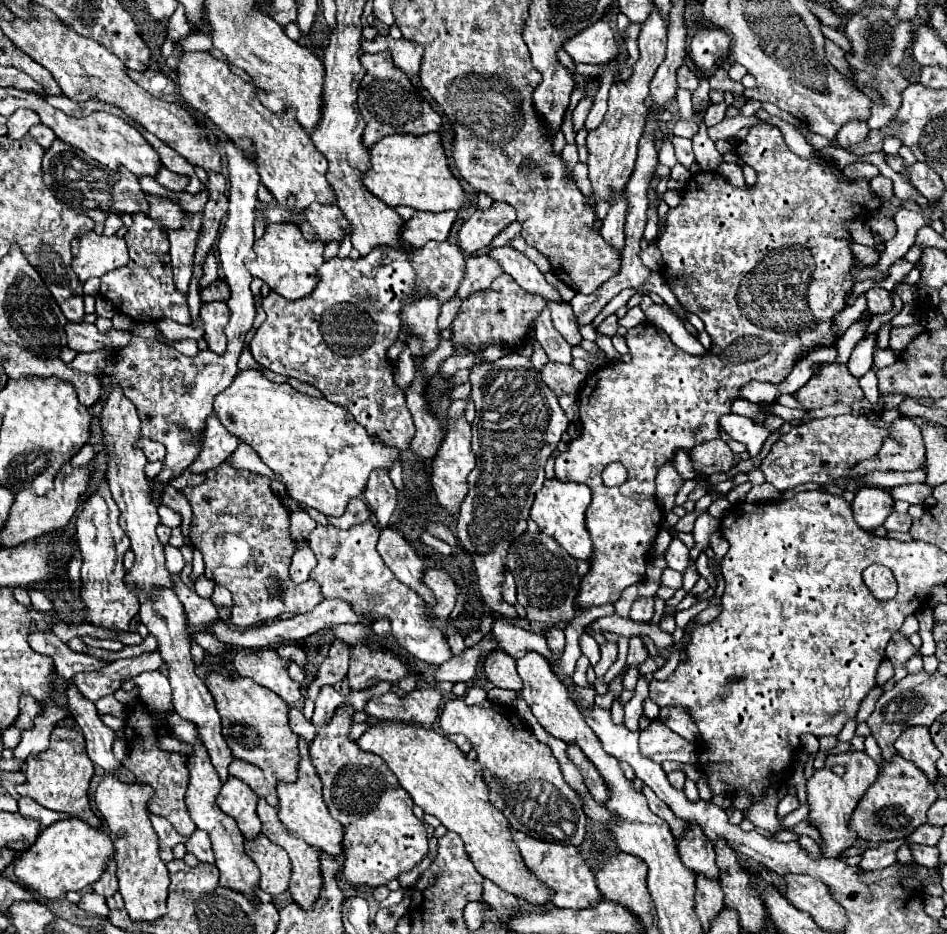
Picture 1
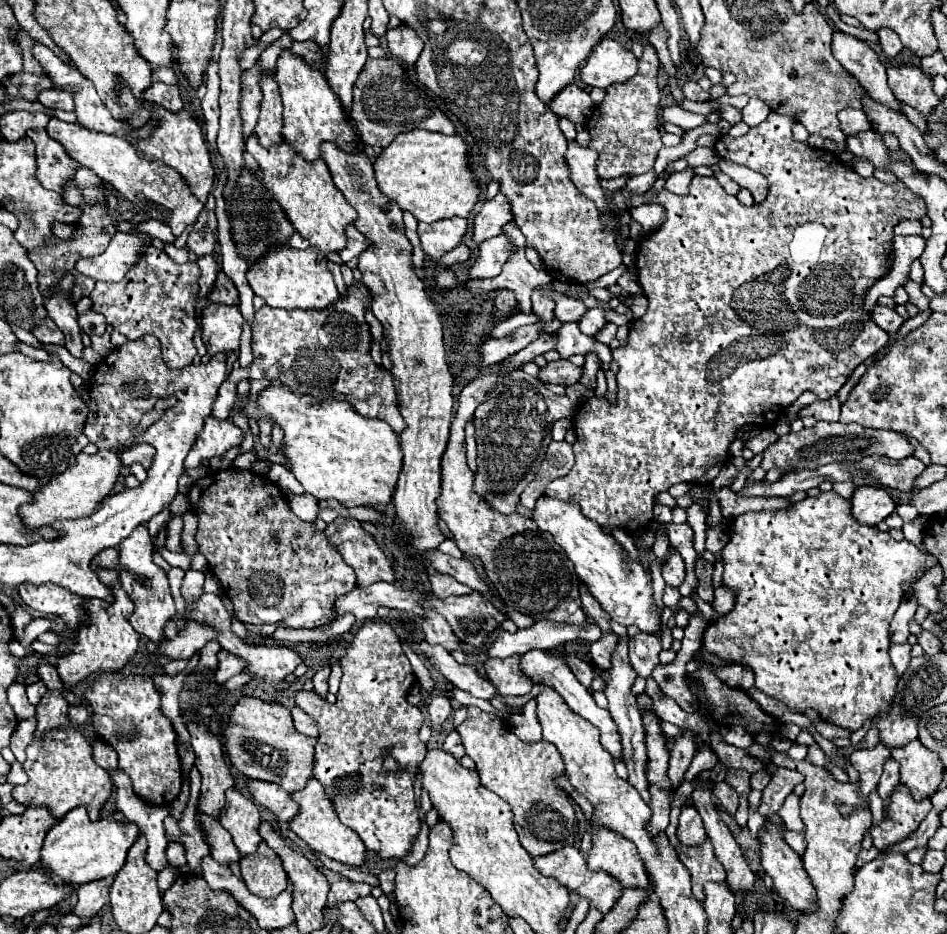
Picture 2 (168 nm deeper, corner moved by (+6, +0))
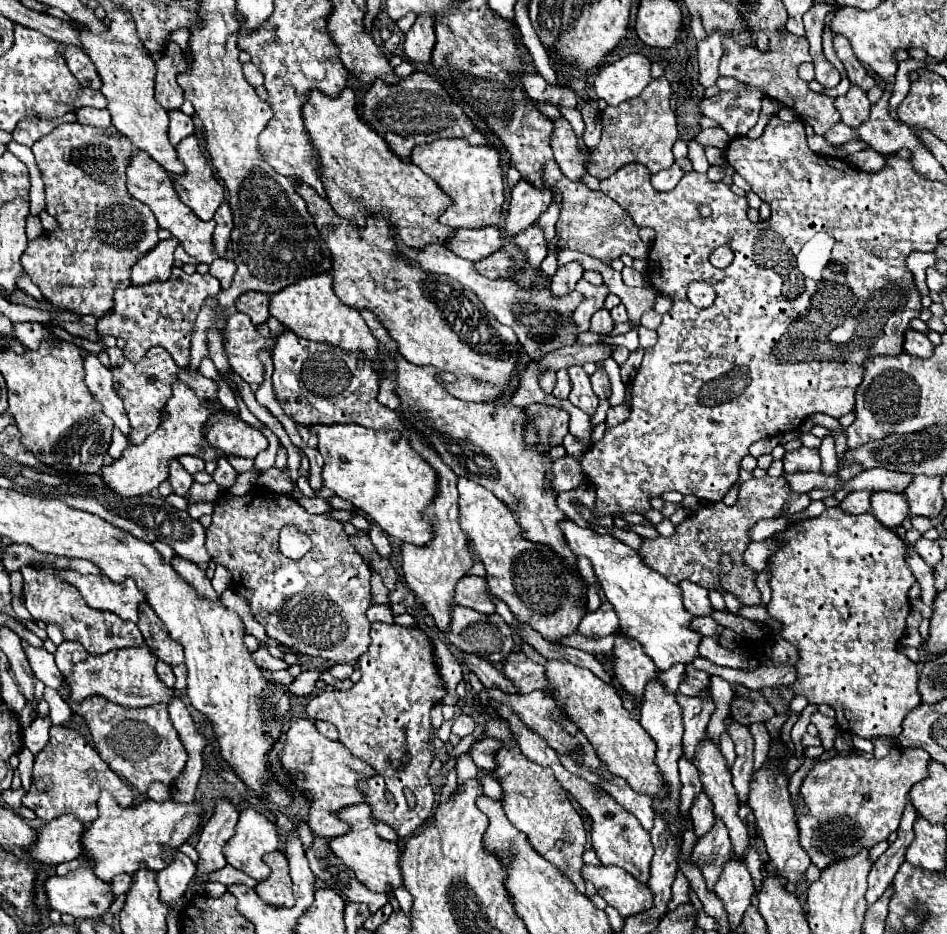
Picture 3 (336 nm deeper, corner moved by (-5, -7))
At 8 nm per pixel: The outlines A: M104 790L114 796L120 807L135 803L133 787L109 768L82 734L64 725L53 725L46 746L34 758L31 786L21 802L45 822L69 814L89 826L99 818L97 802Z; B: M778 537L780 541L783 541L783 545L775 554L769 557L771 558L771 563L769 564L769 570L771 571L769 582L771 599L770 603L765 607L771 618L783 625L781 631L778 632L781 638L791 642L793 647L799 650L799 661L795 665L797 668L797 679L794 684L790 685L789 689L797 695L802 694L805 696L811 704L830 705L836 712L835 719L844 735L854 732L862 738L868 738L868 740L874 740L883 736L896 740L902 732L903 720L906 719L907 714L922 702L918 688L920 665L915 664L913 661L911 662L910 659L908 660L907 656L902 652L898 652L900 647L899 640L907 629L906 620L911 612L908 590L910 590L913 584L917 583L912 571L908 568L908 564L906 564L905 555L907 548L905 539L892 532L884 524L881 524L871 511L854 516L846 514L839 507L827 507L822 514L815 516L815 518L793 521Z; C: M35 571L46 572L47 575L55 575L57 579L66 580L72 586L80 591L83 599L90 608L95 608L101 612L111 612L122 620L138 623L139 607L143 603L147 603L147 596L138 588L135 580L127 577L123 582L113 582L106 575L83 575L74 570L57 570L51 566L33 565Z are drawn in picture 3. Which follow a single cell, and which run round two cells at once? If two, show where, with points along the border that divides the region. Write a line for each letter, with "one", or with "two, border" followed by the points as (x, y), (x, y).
A: one
B: one
C: one

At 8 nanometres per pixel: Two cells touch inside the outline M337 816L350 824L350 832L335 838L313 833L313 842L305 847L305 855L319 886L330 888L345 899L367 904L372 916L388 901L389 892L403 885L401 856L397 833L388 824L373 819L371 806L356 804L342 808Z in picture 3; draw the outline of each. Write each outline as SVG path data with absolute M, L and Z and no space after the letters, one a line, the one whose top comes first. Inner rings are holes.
M356 804L342 808L337 812L337 816L350 824L350 832L344 836L331 838L330 849L336 857L354 871L359 882L366 885L366 888L376 893L388 894L403 885L401 874L401 856L398 844L397 833L388 824L373 819L371 806L368 804Z
M313 833L313 842L305 847L305 855L319 886L330 888L345 899L367 904L372 916L380 912L388 895L372 892L359 882L354 871L346 867L330 849L331 838Z

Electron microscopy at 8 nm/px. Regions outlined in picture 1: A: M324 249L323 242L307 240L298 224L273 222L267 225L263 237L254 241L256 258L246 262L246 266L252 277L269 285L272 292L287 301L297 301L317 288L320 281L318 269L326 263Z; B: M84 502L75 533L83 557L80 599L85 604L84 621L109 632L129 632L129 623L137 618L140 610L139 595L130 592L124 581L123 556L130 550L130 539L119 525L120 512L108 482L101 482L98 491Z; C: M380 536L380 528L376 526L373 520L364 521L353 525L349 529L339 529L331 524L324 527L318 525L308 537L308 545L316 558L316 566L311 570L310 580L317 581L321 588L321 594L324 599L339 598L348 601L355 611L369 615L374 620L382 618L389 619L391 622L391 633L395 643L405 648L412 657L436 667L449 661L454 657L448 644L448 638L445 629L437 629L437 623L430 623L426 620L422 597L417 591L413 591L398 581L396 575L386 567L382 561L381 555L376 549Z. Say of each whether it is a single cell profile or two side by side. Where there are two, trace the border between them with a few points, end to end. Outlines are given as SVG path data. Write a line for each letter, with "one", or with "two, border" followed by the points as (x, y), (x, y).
A: one
B: one
C: one

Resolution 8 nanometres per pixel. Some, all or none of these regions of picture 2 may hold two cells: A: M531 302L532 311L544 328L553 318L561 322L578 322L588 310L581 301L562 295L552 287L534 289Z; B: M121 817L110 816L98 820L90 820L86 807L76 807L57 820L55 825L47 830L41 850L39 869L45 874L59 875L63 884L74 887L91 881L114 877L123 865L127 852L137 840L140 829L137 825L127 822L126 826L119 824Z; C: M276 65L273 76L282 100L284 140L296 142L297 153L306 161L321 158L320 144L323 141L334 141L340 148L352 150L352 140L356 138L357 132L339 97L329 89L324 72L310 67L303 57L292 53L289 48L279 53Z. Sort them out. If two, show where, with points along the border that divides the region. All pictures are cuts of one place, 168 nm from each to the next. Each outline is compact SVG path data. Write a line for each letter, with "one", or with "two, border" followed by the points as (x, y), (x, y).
A: two, border (541, 288), (540, 292), (548, 296), (554, 303), (553, 314), (555, 317)
B: one
C: one

